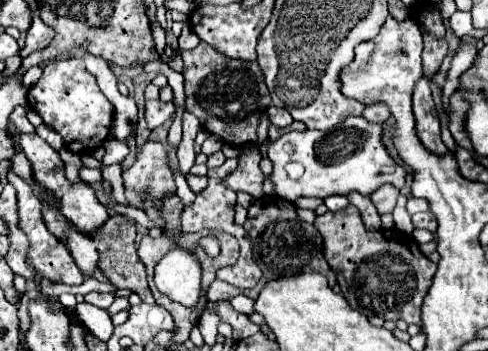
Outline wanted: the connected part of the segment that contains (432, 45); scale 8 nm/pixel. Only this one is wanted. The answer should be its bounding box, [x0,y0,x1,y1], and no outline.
[422,31,448,77]

